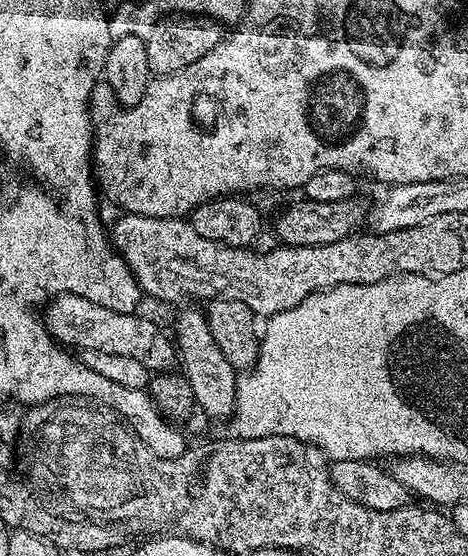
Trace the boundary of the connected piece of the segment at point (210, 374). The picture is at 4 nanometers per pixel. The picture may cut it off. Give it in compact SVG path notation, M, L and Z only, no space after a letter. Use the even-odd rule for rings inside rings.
M200 308L185 309L178 315L175 348L180 372L191 383L191 391L195 391L196 408L217 421L232 418L239 373L227 363L227 355L219 351L219 343L215 343L215 335L211 335L211 327L207 327L207 319Z

